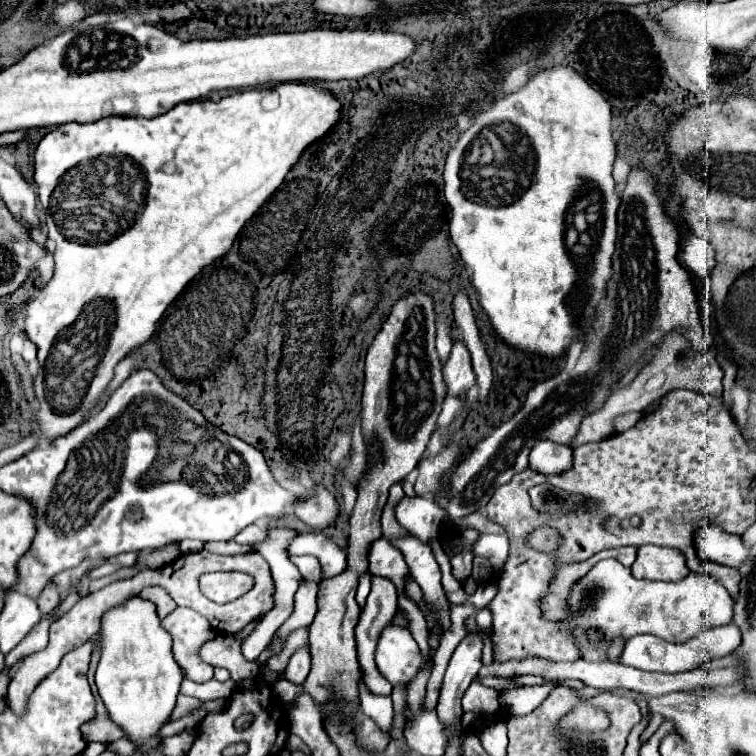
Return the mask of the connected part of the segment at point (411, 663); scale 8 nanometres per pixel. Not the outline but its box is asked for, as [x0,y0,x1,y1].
[375,624,433,688]

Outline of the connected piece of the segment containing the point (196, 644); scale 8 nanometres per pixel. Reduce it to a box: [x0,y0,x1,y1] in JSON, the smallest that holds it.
[163,608,213,682]

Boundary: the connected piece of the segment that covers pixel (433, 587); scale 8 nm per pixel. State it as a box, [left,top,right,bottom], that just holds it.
[391,536,449,628]

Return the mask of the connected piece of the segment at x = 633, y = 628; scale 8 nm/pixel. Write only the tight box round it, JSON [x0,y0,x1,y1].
[567,560,733,660]

